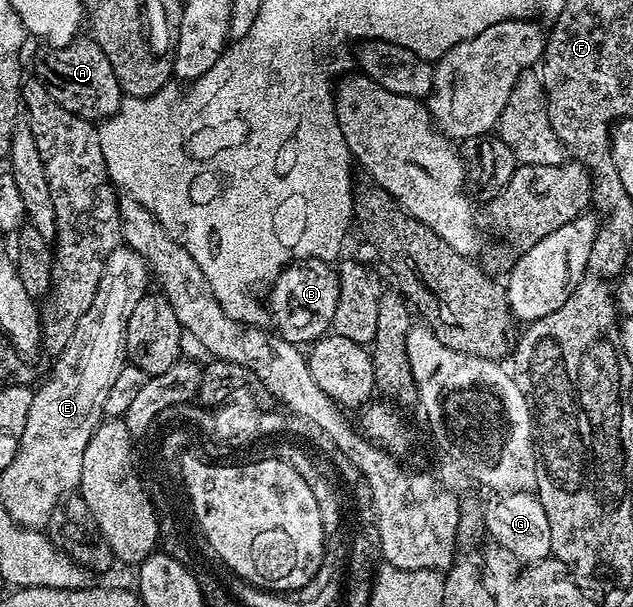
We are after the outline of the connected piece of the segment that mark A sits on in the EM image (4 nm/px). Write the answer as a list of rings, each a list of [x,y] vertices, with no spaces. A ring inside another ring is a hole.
[[[80,36],[67,46],[48,49],[39,66],[38,77],[50,87],[53,100],[69,112],[82,118],[106,120],[119,111],[119,103],[125,95],[119,88],[119,81],[109,64],[105,52],[90,37]]]

